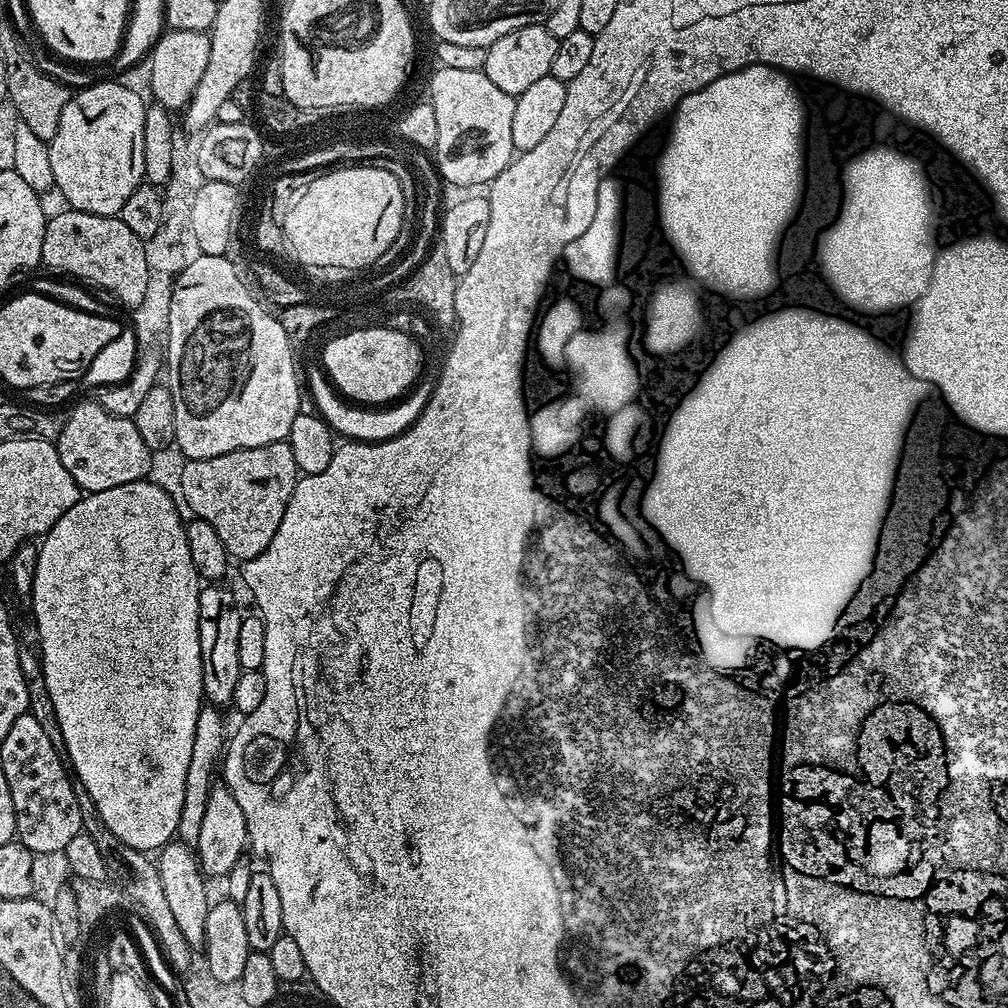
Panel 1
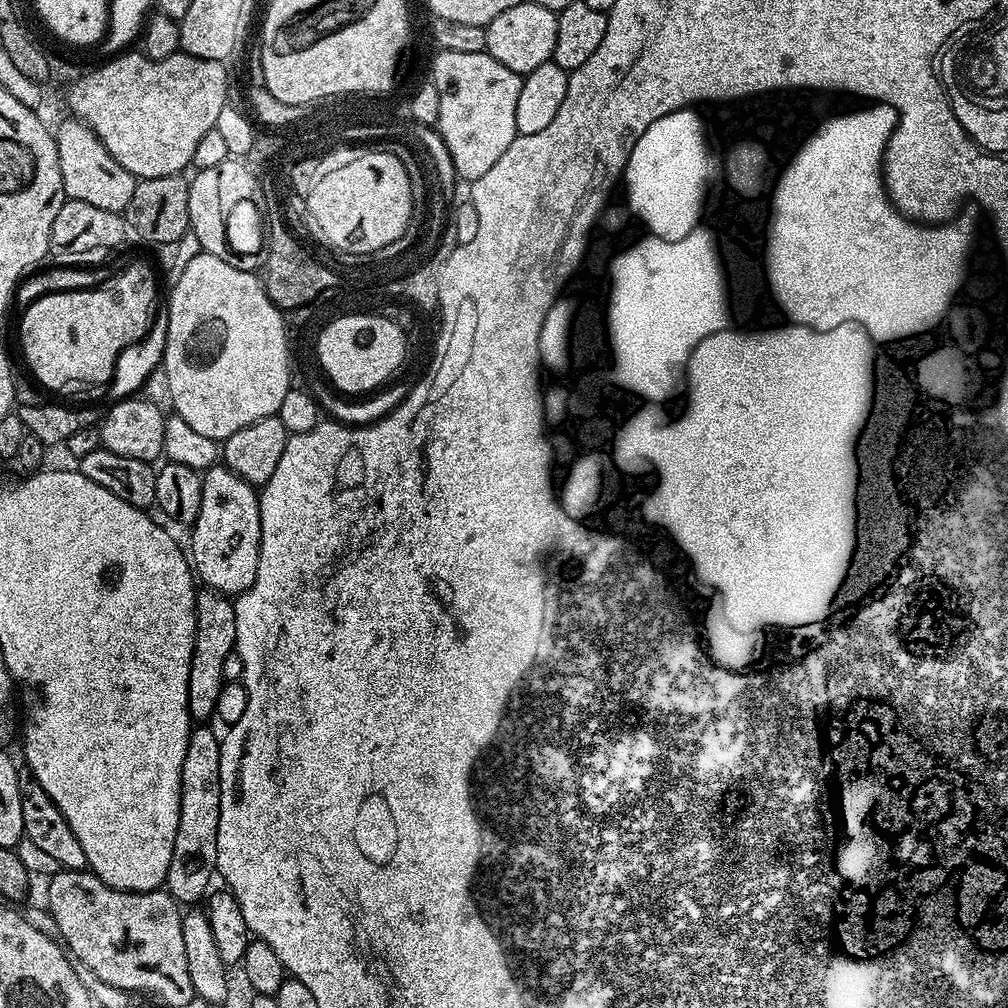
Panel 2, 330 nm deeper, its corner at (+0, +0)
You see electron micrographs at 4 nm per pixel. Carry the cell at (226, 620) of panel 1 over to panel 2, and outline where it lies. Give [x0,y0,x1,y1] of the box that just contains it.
[190,468,262,598]

